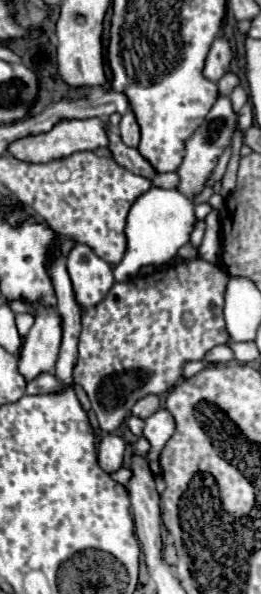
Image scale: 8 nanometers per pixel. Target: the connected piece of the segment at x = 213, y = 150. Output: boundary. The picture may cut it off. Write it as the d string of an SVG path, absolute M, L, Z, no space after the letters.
M219 97L217 103L211 107L209 115L205 117L205 121L203 121L203 123L197 127L197 131L187 139L183 163L181 163L179 169L177 169L177 173L179 173L179 187L177 187L177 189L179 189L183 195L187 195L189 199L193 199L195 195L199 195L199 193L205 189L205 185L207 185L207 181L209 181L213 169L217 167L217 161L219 161L223 149L231 143L231 137L233 137L233 131L235 131L235 123L237 123L237 115L235 115L233 109L231 109L229 97Z

